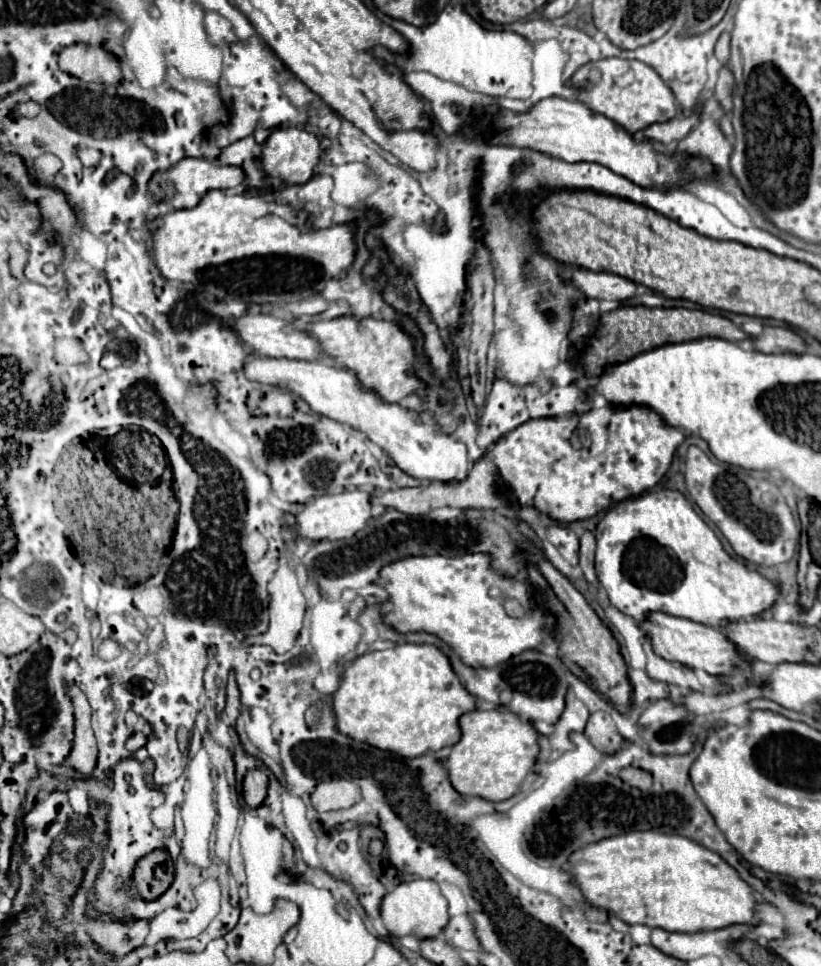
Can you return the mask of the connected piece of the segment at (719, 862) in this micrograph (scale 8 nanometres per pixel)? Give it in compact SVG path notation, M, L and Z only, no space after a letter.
M633 831L605 841L597 841L571 855L571 873L577 879L577 887L583 891L587 901L605 911L617 913L625 923L673 929L675 933L701 933L701 929L725 929L729 925L757 925L755 907L759 905L753 887L741 879L719 853L697 845L681 835L657 833L657 831Z

